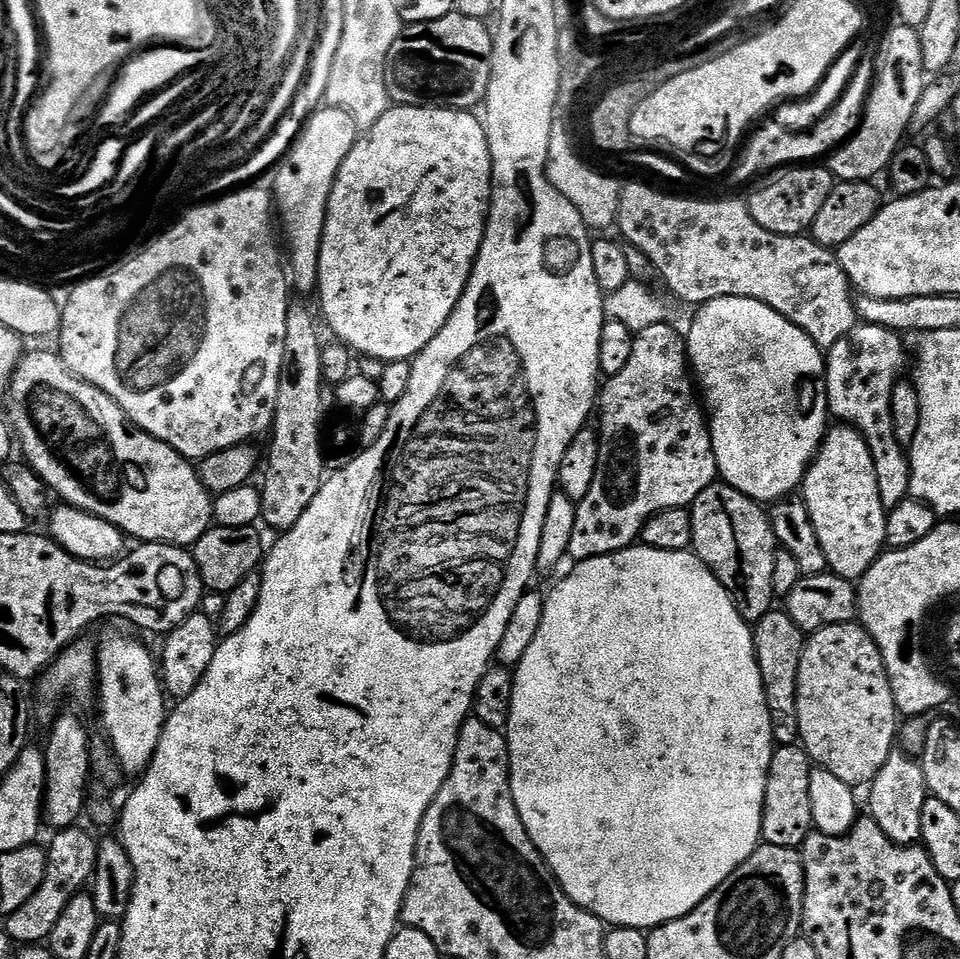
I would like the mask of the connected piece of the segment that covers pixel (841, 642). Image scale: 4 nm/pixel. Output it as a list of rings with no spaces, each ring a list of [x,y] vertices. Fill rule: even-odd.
[[[859,623],[826,624],[805,639],[802,662],[798,666],[798,730],[799,743],[813,765],[826,769],[834,778],[853,786],[871,785],[878,770],[886,766],[886,758],[898,740],[898,713],[890,690],[882,654],[872,636]]]

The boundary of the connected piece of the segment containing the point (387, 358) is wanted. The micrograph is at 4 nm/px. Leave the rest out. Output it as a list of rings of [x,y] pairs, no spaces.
[[[389,107],[385,116],[378,118],[376,125],[367,129],[357,139],[350,154],[346,154],[346,162],[342,162],[338,170],[330,194],[326,226],[320,243],[318,297],[320,296],[320,308],[324,311],[324,320],[328,323],[329,330],[336,335],[333,337],[361,357],[369,356],[385,362],[415,360],[420,351],[432,341],[434,334],[438,334],[438,330],[446,326],[454,306],[458,306],[466,290],[488,225],[488,206],[492,203],[492,159],[488,139],[484,133],[483,123],[477,117],[475,120],[472,115],[471,111],[458,108]]]

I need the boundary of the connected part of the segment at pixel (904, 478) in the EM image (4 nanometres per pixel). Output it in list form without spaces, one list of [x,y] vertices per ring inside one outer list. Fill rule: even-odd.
[[[860,322],[854,330],[850,330],[850,334],[846,334],[846,338],[834,342],[834,346],[827,349],[824,361],[828,411],[839,423],[857,428],[866,446],[870,446],[870,458],[874,458],[874,474],[878,474],[878,498],[882,498],[882,506],[886,510],[898,506],[910,496],[908,454],[898,442],[898,438],[894,438],[894,418],[890,410],[890,394],[897,380],[901,379],[903,372],[900,371],[910,364],[910,352],[908,356],[907,350],[904,349],[904,340],[905,337],[899,332]]]

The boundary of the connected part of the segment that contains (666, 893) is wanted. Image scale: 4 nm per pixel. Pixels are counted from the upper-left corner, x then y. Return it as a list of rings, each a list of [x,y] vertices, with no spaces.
[[[633,546],[611,552],[609,556],[591,556],[571,566],[568,576],[553,586],[552,593],[547,593],[542,626],[538,626],[538,635],[530,642],[530,650],[526,650],[522,662],[514,668],[512,705],[506,729],[514,806],[518,806],[530,842],[534,842],[564,893],[577,906],[594,913],[608,926],[651,930],[694,910],[762,843],[764,795],[774,741],[752,641],[753,629],[749,621],[738,614],[731,594],[691,551],[667,552]]]

